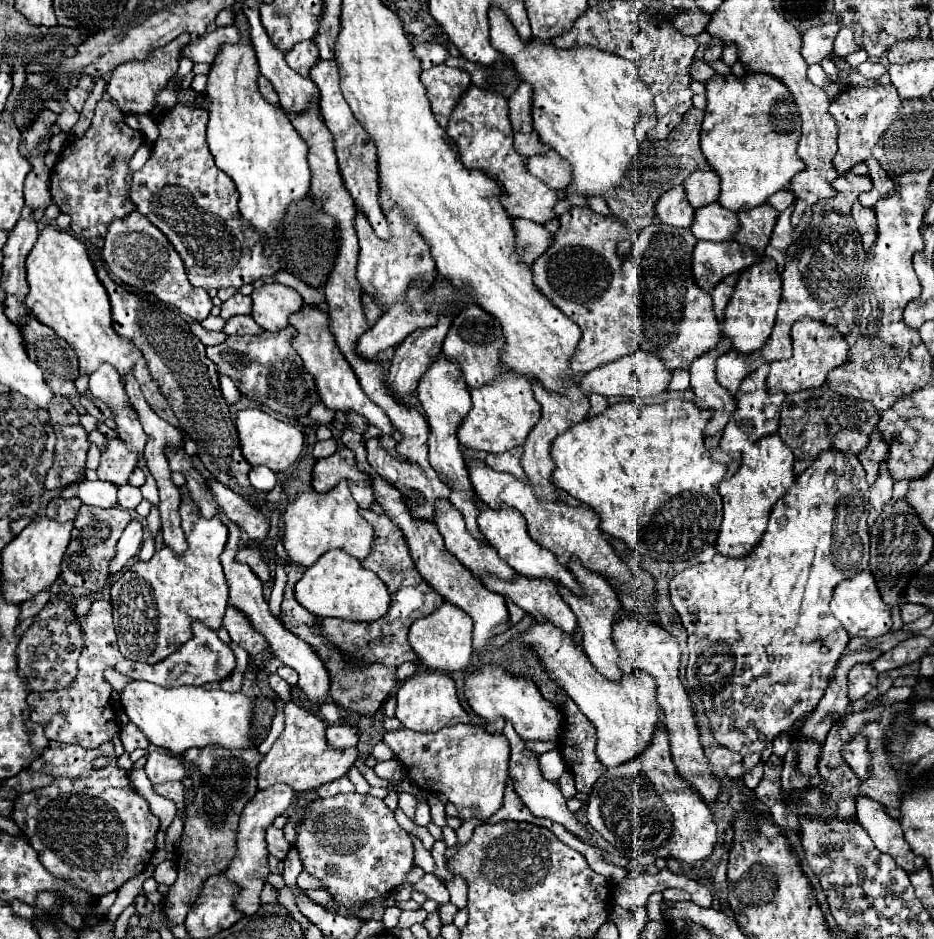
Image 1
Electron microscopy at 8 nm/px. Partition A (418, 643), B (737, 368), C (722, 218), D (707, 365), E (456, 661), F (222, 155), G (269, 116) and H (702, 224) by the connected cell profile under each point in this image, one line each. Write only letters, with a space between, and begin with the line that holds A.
A E
B
C H
D
F G

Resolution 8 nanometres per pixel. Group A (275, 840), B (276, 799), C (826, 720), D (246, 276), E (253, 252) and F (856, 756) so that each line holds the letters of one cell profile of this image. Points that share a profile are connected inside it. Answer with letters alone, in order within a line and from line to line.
A
B
C
D E
F

